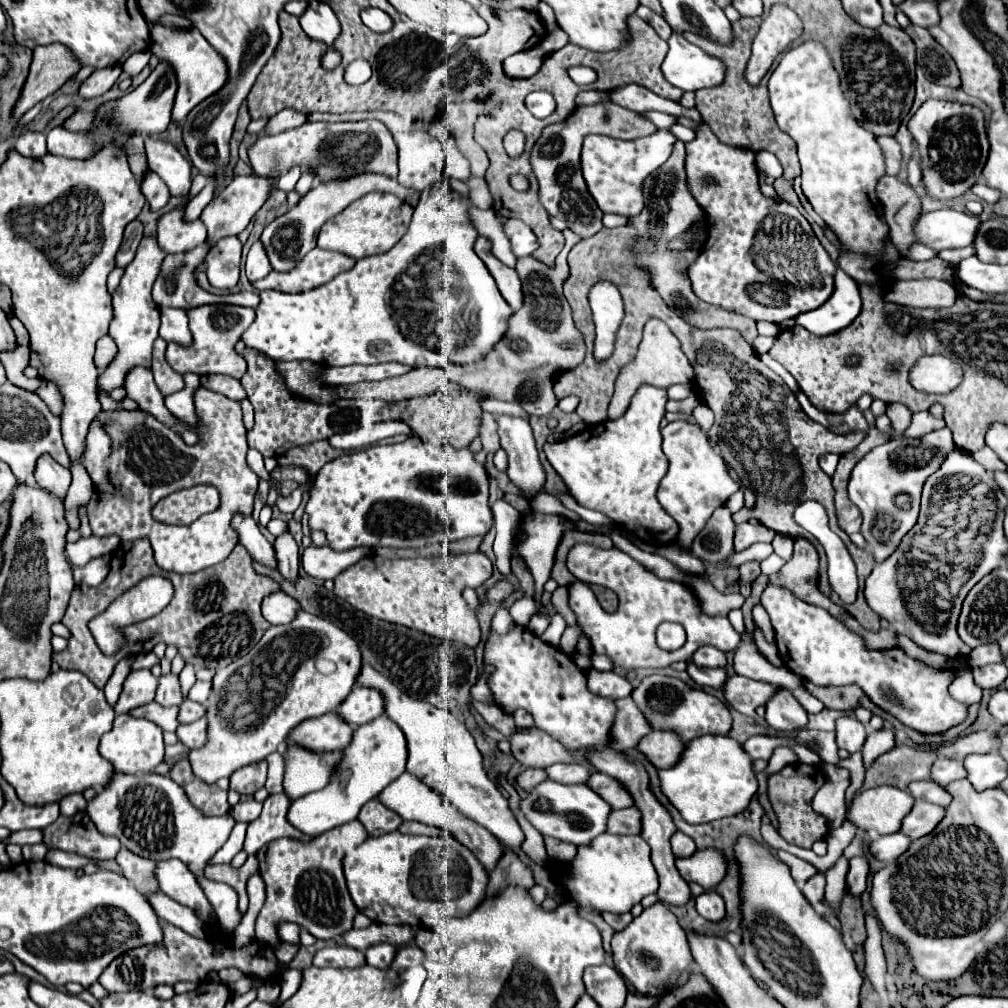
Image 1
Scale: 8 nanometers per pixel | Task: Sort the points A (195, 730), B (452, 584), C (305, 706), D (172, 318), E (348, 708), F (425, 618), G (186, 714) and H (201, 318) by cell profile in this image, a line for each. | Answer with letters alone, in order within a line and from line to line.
A
B F
C
D
E
G
H

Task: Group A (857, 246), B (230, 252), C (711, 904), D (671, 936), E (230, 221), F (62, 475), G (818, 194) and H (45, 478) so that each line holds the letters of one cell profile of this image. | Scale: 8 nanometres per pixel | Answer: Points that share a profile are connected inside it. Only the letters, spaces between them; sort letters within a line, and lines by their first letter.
A G
B
C
D
E
F H

